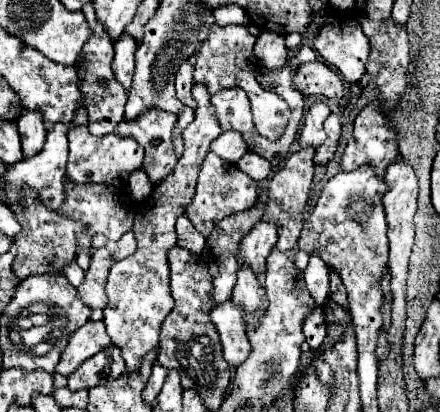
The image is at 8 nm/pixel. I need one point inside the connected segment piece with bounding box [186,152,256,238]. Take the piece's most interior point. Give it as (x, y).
(223, 189)

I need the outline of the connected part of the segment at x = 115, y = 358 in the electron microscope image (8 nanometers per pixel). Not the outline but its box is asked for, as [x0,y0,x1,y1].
[68,346,124,390]

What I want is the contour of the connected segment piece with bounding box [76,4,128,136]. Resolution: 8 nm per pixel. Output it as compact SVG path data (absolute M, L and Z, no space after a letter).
M86 4L82 8L82 14L86 16L90 28L92 28L92 36L88 38L88 42L84 44L78 60L76 60L76 70L80 76L80 90L84 92L84 102L88 108L88 130L94 136L106 136L112 134L114 128L122 122L124 118L124 104L126 104L126 90L122 88L122 84L114 78L112 74L112 58L114 58L114 44L110 42L108 34L104 32L104 26L96 20L94 14L94 6Z

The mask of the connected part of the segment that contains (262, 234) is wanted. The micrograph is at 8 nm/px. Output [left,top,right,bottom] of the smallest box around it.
[240,220,278,274]

